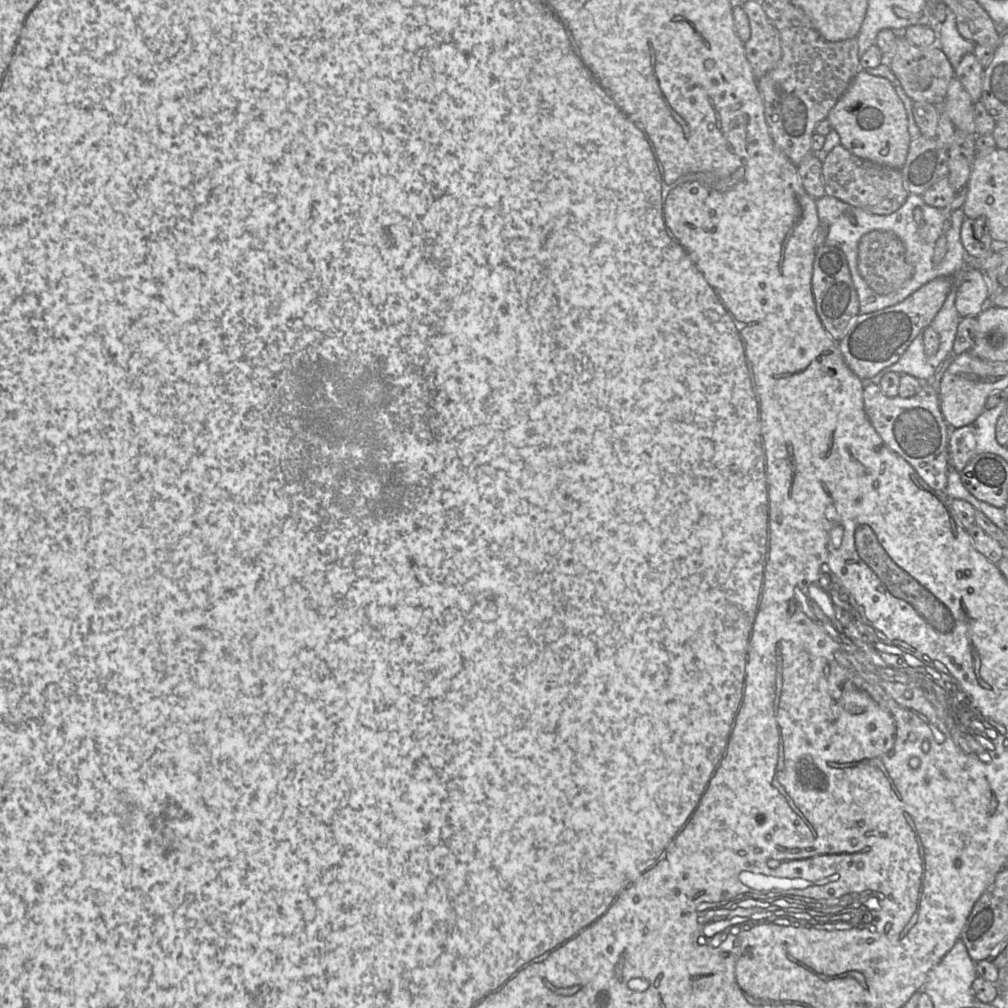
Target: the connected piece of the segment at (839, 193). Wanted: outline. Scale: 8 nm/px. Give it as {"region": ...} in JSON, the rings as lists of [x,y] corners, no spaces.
{"region":[[[842,145],[834,147],[824,158],[822,177],[826,195],[877,215],[897,211],[909,196],[900,169],[862,159]]]}

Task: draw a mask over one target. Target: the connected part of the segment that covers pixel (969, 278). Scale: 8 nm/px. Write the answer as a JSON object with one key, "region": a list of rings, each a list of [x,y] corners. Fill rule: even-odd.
{"region":[[[964,269],[954,278],[955,307],[961,317],[976,317],[989,301],[986,275],[978,269]]]}

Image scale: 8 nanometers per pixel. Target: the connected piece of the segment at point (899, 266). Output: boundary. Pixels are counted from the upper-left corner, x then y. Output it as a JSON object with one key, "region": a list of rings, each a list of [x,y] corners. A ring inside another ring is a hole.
{"region":[[[874,230],[862,236],[858,245],[858,270],[879,295],[888,295],[902,287],[912,276],[913,269],[905,259],[905,247],[892,232]]]}

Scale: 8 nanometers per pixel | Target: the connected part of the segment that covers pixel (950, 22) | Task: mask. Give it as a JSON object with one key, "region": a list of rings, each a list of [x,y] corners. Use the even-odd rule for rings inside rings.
{"region":[[[946,6],[947,17],[941,24],[937,46],[955,69],[966,54],[973,54],[975,43],[965,40],[957,30],[955,14]]]}

